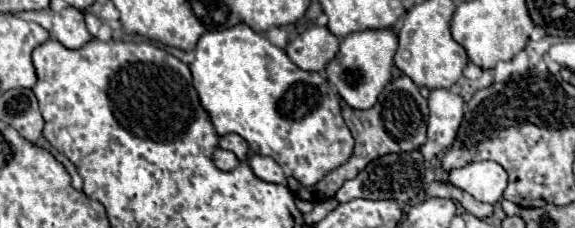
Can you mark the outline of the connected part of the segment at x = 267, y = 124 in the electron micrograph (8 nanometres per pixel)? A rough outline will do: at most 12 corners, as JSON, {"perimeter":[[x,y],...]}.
{"perimeter":[[246,24],[190,72],[216,134],[314,186],[350,158],[338,92]]}

